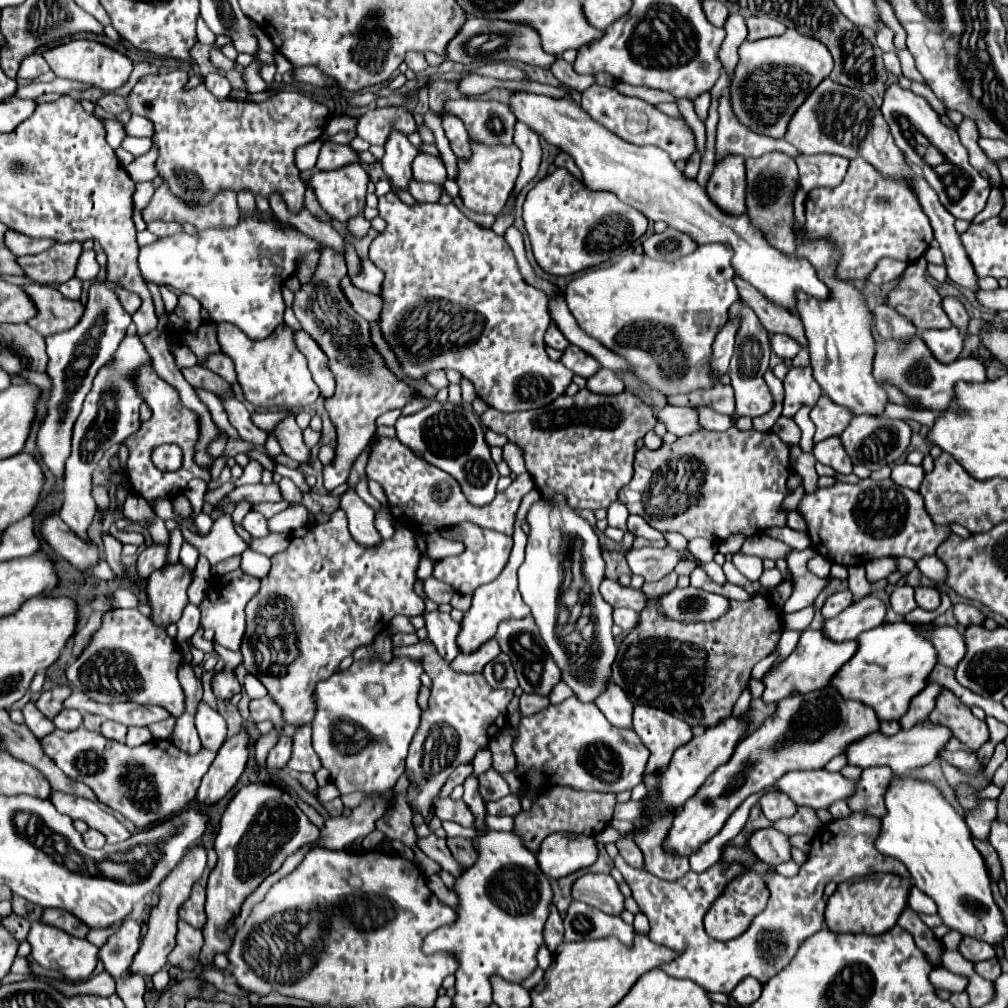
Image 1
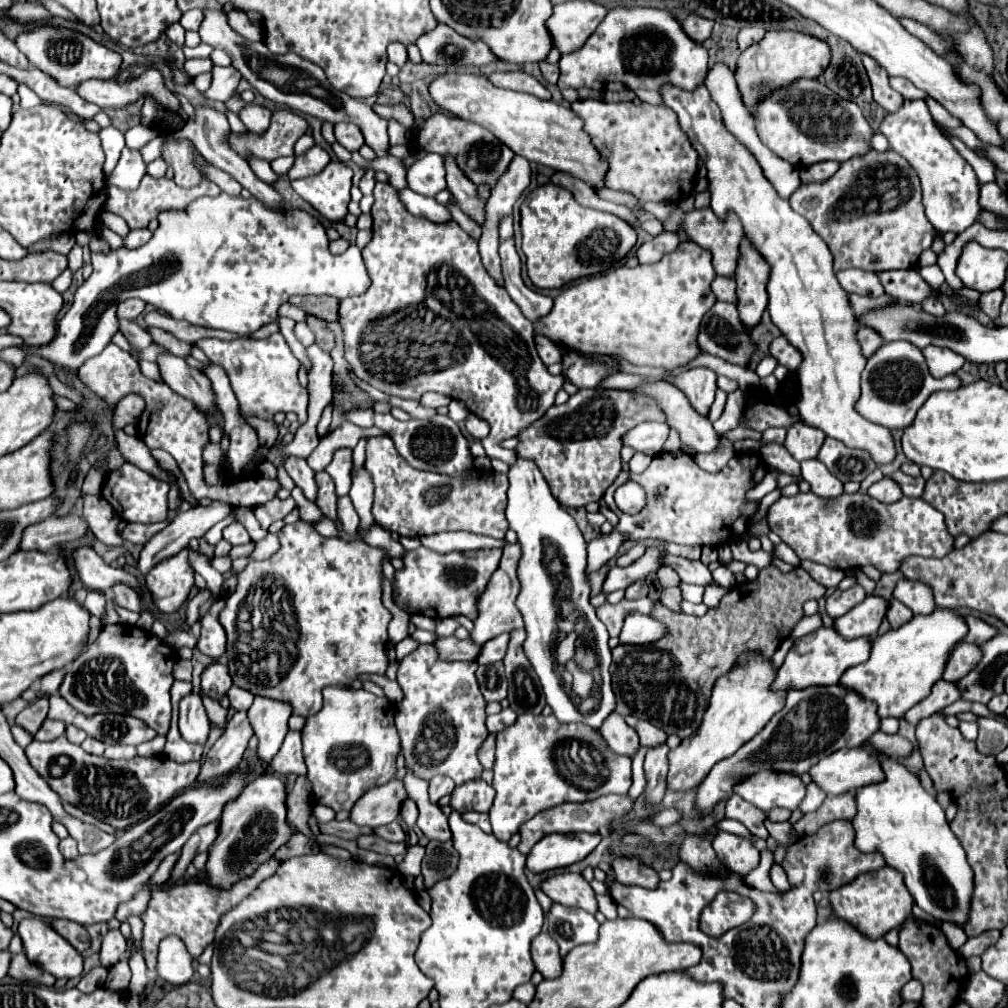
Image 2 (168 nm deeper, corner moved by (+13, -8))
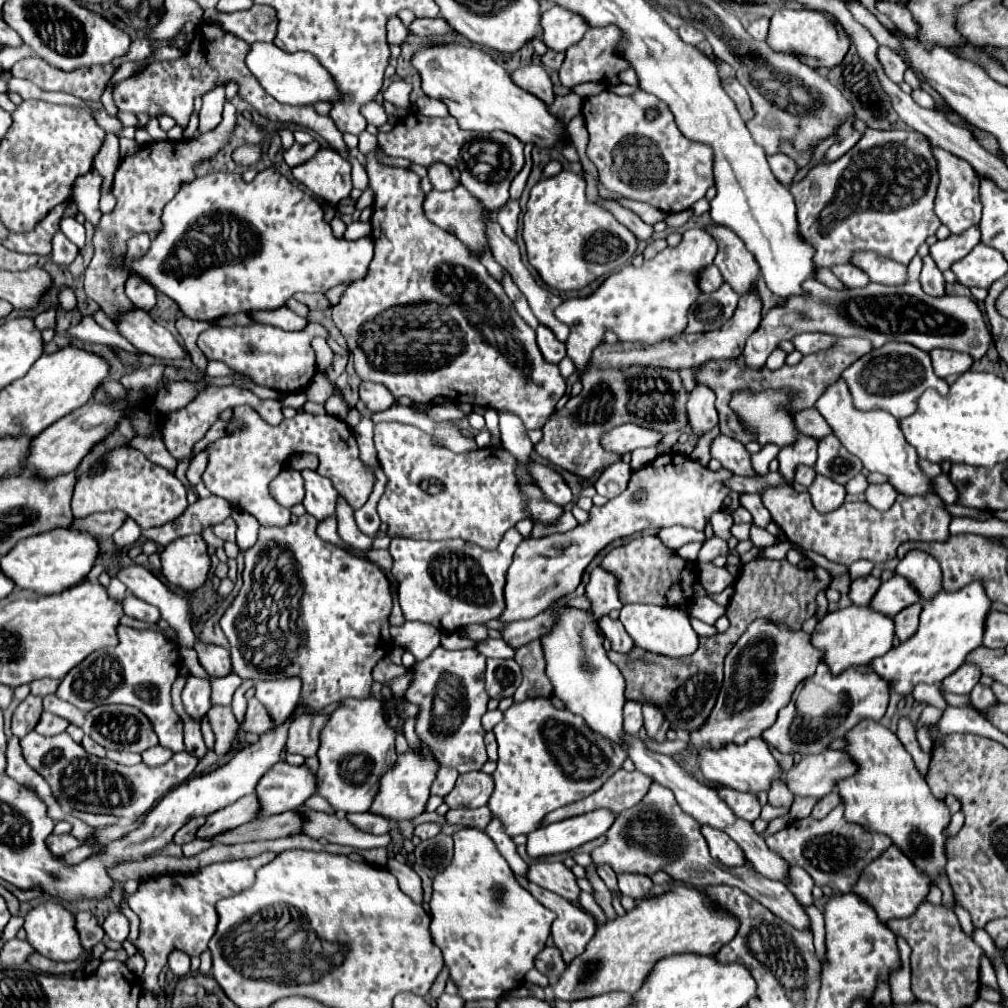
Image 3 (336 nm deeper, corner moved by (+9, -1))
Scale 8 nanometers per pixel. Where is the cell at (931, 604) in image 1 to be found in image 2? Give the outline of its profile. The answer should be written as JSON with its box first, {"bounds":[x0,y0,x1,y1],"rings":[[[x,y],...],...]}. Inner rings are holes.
{"bounds":[893,578,937,614],"rings":[[[907,578],[899,580],[893,598],[897,598],[907,608],[911,608],[913,614],[931,614],[937,608],[931,586],[919,580],[907,580]]]}

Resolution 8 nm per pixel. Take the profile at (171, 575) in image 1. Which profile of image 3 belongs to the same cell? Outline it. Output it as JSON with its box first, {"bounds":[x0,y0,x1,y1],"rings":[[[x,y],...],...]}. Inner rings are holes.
{"bounds":[161,535,211,593],"rings":[[[201,535],[175,539],[161,553],[161,573],[177,589],[191,593],[199,589],[211,569],[207,543]]]}

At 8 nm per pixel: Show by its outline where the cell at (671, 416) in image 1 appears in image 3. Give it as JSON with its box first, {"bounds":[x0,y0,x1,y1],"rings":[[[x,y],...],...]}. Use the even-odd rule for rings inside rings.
{"bounds":[601,423,663,455],"rings":[[[627,423],[605,433],[601,437],[601,445],[607,451],[615,451],[623,455],[639,447],[657,447],[661,439],[663,439],[661,431],[649,431],[649,427],[637,427],[637,423]]]}

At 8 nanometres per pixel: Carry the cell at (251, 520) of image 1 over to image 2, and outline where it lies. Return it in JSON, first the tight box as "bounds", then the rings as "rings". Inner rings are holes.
{"bounds":[223,524,251,544],"rings":[[[229,524],[225,530],[223,530],[223,538],[229,542],[229,544],[247,544],[251,538],[247,534],[247,530],[241,526],[241,524]]]}

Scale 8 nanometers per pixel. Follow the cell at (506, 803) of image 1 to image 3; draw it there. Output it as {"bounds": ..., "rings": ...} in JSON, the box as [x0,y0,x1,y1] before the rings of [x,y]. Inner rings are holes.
{"bounds":[445,807,493,829],"rings":[[[461,807],[461,809],[449,809],[445,817],[447,817],[447,823],[455,823],[459,827],[479,827],[479,829],[485,829],[493,815],[491,815],[489,807],[479,807],[479,809]]]}

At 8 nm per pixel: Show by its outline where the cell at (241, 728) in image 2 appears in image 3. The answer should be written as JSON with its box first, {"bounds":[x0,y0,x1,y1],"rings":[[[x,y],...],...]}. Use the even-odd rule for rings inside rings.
{"bounds":[231,697,273,753],"rings":[[[255,697],[249,699],[247,711],[245,711],[245,719],[243,719],[243,723],[241,723],[239,729],[237,729],[237,739],[233,739],[233,749],[231,749],[231,753],[237,751],[239,741],[243,739],[243,735],[245,735],[247,731],[269,731],[271,727],[273,727],[273,723],[271,723],[267,711],[263,709],[263,705],[261,705]]]}

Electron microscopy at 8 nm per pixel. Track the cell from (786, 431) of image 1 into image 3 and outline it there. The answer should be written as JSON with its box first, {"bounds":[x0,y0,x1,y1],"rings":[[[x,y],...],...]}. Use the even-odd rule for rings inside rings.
{"bounds":[795,465,817,487],"rings":[[[799,465],[799,467],[795,469],[795,483],[801,483],[801,485],[809,487],[809,485],[813,483],[815,475],[817,475],[817,473],[813,471],[813,467],[807,467],[807,465]]]}

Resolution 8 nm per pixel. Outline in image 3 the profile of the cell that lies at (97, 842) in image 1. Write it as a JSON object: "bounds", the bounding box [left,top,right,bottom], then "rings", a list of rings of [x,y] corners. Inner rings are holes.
{"bounds":[47,833,81,857],"rings":[[[63,833],[63,835],[49,835],[47,837],[47,847],[51,849],[51,853],[53,855],[57,855],[57,857],[63,857],[63,855],[67,855],[71,849],[75,849],[77,845],[81,845],[81,841],[79,839],[75,839],[71,833]]]}

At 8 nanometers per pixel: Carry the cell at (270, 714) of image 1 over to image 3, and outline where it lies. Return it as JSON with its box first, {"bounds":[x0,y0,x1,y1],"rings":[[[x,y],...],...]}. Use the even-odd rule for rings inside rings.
{"bounds":[255,679,301,727],"rings":[[[275,679],[257,681],[255,697],[269,711],[273,727],[285,723],[301,703],[301,681],[299,679]]]}

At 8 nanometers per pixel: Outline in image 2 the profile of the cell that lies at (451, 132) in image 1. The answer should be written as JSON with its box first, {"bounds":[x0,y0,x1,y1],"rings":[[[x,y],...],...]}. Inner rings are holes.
{"bounds":[445,158,485,226],"rings":[[[445,158],[445,168],[447,168],[447,186],[457,200],[459,208],[479,226],[485,224],[485,200],[477,196],[477,186],[473,182],[467,182],[465,174],[457,170],[457,164],[453,158]]]}

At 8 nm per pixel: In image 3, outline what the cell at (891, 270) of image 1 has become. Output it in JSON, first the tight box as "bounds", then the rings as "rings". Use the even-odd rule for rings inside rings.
{"bounds":[831,263,869,287],"rings":[[[851,263],[849,265],[835,265],[835,267],[831,267],[831,271],[847,287],[865,287],[865,285],[869,285],[869,279],[867,279],[865,271],[861,271],[859,267],[855,267]]]}

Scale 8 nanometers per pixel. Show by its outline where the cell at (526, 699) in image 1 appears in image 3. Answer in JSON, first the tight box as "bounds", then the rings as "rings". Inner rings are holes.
{"bounds":[483,709,503,731],"rings":[[[499,709],[487,711],[487,713],[483,715],[483,729],[485,729],[485,731],[493,729],[497,723],[501,723],[501,719],[503,719],[503,711],[499,711]]]}

